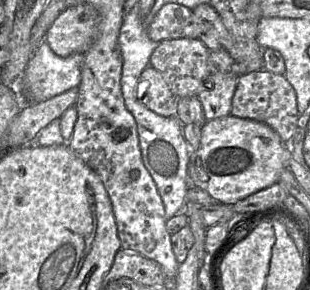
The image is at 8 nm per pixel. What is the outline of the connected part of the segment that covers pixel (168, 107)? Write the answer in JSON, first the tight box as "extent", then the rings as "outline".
{"extent":[137,65,178,117],"outline":[[[151,65],[138,79],[137,96],[151,111],[164,117],[176,117],[178,97],[170,89],[162,74]]]}

